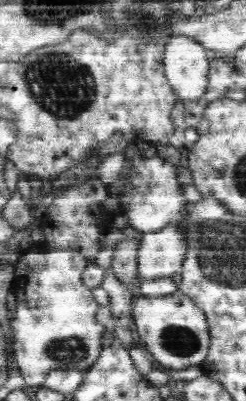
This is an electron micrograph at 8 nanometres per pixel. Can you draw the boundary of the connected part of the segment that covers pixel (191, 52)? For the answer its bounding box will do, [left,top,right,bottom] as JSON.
[164,34,209,103]

